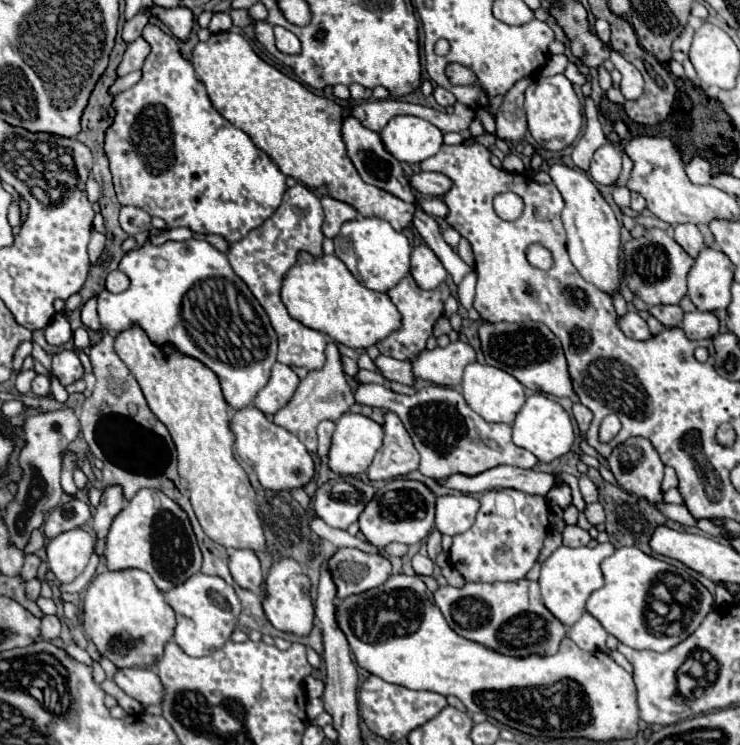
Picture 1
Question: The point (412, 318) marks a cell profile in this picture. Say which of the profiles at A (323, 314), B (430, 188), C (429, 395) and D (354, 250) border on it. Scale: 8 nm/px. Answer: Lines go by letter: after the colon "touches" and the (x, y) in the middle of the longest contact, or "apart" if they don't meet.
A: touches (398, 313)
B: apart
C: apart
D: touches (397, 283)

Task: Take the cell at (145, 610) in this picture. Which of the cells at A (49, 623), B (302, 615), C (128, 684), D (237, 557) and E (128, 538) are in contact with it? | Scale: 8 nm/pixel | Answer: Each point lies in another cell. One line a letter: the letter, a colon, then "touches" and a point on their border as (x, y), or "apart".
A: apart
B: apart
C: touches (135, 667)
D: apart
E: touches (144, 571)

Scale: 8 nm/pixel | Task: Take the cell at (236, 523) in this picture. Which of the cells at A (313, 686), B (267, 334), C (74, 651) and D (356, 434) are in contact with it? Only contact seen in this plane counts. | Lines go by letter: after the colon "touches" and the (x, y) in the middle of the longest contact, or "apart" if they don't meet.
A: apart
B: touches (182, 353)
C: apart
D: apart

